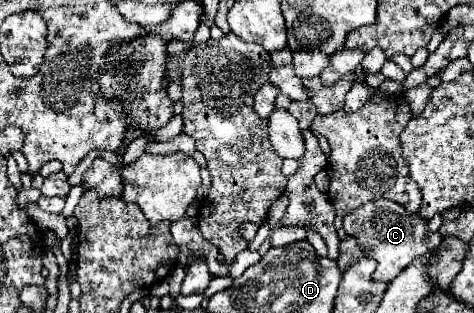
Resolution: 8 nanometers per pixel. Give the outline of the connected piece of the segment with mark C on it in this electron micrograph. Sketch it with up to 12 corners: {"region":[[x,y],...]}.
{"region":[[393,200],[345,216],[345,232],[389,284],[441,244]]}

